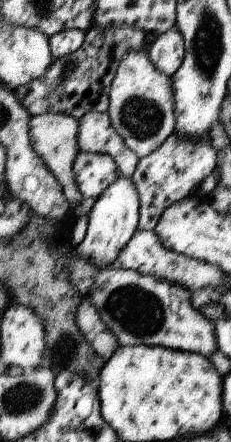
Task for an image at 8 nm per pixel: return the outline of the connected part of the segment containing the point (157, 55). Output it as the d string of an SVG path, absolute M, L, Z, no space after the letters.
M172 27L164 34L158 35L158 39L148 49L151 63L166 76L172 77L182 65L185 55L185 42L176 27Z

